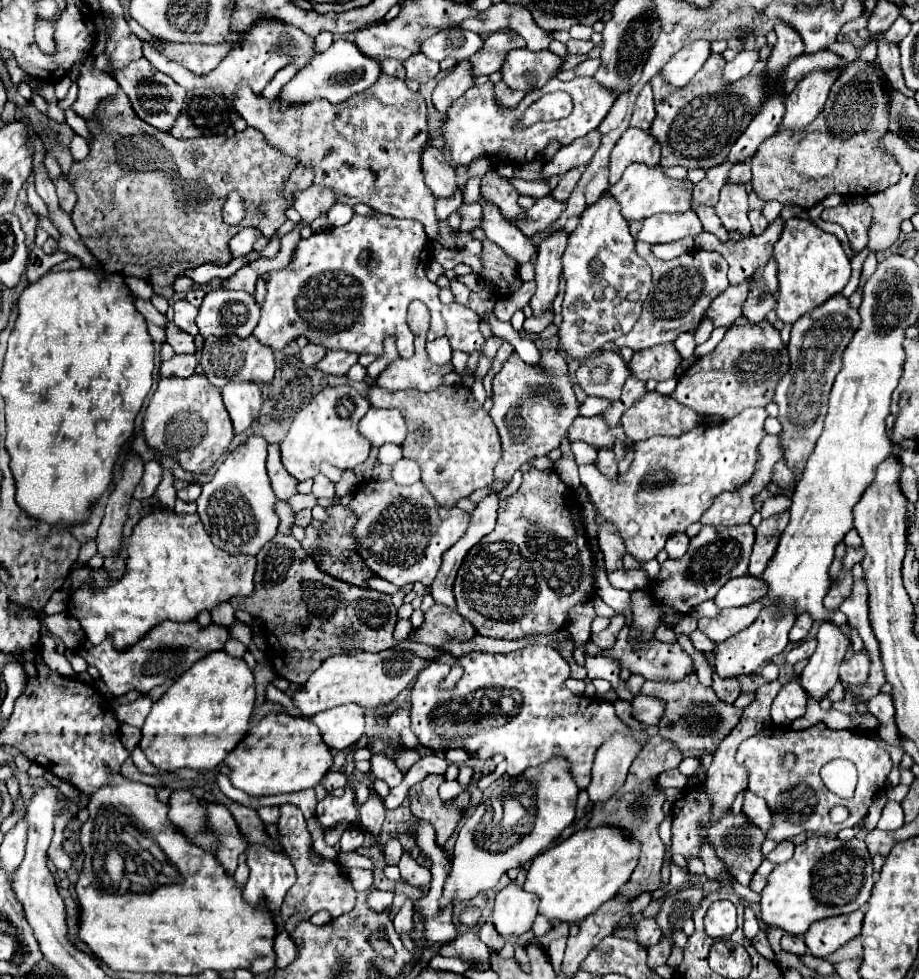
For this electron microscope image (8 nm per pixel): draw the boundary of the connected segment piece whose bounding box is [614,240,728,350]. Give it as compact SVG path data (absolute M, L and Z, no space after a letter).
M640 240L636 242L636 252L652 268L652 290L644 300L642 314L636 326L626 336L620 336L614 342L618 348L628 346L632 350L644 350L656 344L674 342L678 334L696 328L704 312L708 310L712 298L716 298L724 288L728 288L728 276L726 276L728 262L718 252L692 250L688 254L682 254L674 260L664 262L650 252L650 246L646 242L640 242Z

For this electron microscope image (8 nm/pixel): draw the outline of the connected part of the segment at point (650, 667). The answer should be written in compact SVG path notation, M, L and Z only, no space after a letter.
M626 624L622 630L620 630L618 640L616 640L616 644L614 644L612 648L600 648L600 646L596 646L592 640L588 640L588 642L584 644L584 656L600 654L600 656L604 656L604 658L614 658L620 668L626 668L626 670L630 670L632 674L642 674L646 680L656 680L656 682L678 682L678 680L682 680L688 672L692 672L694 662L692 662L692 658L680 648L678 642L676 642L676 644L664 644L664 642L658 642L658 640L654 638L648 646L644 646L644 648L640 648L640 650L630 648L630 644L628 644L628 640L626 640L626 638L628 638L629 627L629 624Z

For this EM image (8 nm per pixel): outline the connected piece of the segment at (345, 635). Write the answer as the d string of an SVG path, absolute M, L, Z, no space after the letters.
M278 500L276 502L276 514L280 518L278 534L256 554L258 566L254 574L254 592L248 598L232 598L232 608L234 610L244 610L252 616L258 616L264 622L266 634L270 632L276 638L276 646L282 648L286 654L274 654L272 656L272 668L276 670L278 676L294 682L294 684L304 684L310 674L330 656L334 654L356 654L356 652L380 652L396 646L392 632L396 626L396 606L392 604L392 598L388 594L370 590L370 588L358 588L358 586L348 586L342 580L330 578L328 574L322 574L318 566L314 564L312 556L302 550L300 542L294 540L288 530L294 524L294 512L292 508Z

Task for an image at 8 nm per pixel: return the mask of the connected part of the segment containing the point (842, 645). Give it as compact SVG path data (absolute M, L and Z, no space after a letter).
M832 620L820 624L816 640L818 648L800 674L800 684L808 696L822 700L826 692L838 682L838 666L850 648L850 640Z

